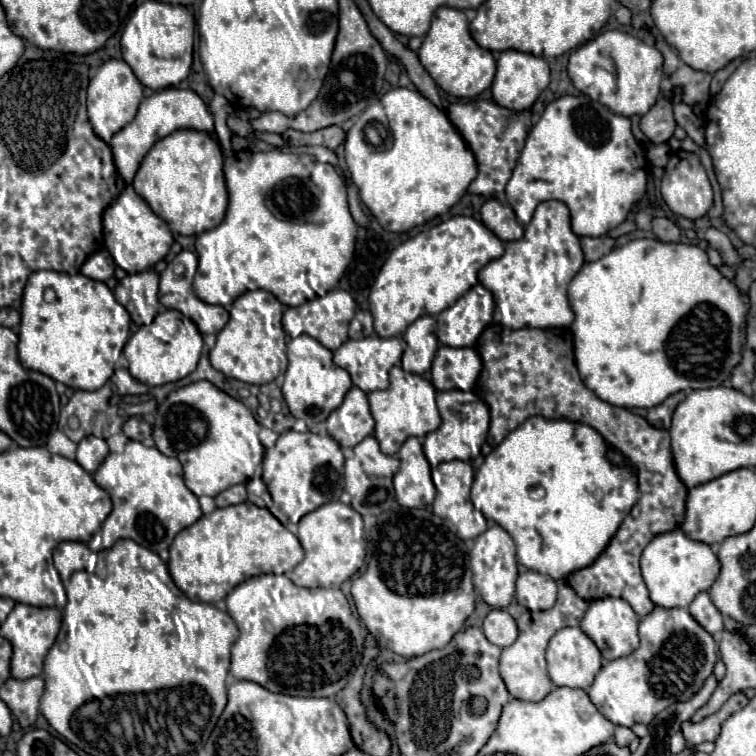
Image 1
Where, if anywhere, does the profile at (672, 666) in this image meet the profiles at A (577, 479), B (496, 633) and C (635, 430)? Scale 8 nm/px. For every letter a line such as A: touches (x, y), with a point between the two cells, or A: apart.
A: apart
B: apart
C: touches (647, 613)

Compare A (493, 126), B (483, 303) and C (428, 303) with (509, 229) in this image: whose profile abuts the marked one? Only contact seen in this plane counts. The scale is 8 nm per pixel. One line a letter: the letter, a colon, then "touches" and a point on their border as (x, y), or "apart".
A: touches (496, 198)
B: apart
C: touches (491, 231)

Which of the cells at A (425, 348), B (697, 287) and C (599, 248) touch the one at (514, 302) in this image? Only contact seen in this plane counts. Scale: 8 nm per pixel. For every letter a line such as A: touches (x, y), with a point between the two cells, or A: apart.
A: apart
B: touches (568, 298)
C: touches (582, 249)

